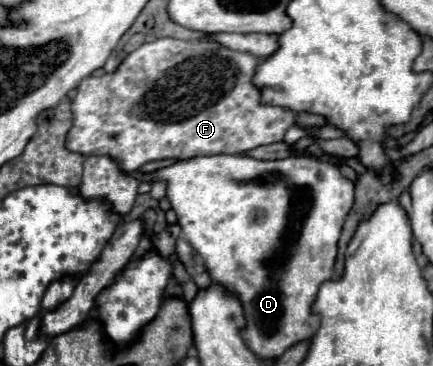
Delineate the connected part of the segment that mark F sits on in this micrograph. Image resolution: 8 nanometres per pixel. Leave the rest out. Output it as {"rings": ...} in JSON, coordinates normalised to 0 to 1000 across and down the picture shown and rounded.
{"rings":[[[499,90],[471,96],[471,107],[490,107],[494,117],[467,107],[356,107],[323,123],[314,139],[296,145],[263,199],[240,199],[226,210],[212,205],[194,216],[166,276],[166,352],[157,358],[152,407],[176,413],[185,423],[249,423],[268,440],[268,451],[282,467],[305,473],[323,462],[333,445],[370,434],[439,434],[453,423],[568,418],[587,402],[651,385],[656,363],[679,336],[711,347],[744,347],[753,336],[734,314],[688,309],[684,325],[684,314],[665,298],[600,281],[600,249],[582,232],[582,205],[596,178],[596,161],[614,161],[642,134],[637,96]]]}

